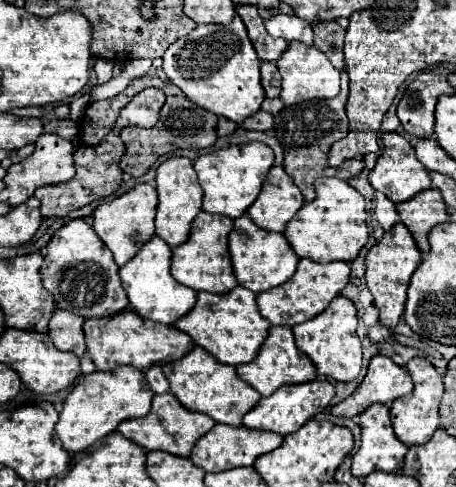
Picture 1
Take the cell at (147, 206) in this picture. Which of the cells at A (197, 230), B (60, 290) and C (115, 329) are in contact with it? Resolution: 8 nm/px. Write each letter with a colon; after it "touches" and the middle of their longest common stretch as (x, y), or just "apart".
A: apart
B: touches (105, 245)
C: apart

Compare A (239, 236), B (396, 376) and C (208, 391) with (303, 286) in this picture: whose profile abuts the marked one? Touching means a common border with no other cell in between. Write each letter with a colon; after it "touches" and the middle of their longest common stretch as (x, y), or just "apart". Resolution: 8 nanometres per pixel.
A: touches (283, 282)
B: apart
C: apart

